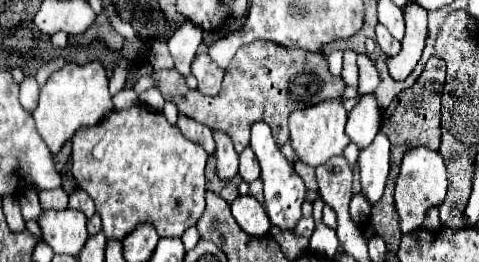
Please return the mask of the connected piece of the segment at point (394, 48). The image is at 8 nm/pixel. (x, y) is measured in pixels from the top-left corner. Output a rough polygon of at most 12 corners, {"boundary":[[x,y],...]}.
{"boundary":[[377,25],[377,45],[389,57],[401,51],[401,43],[383,25]]}

